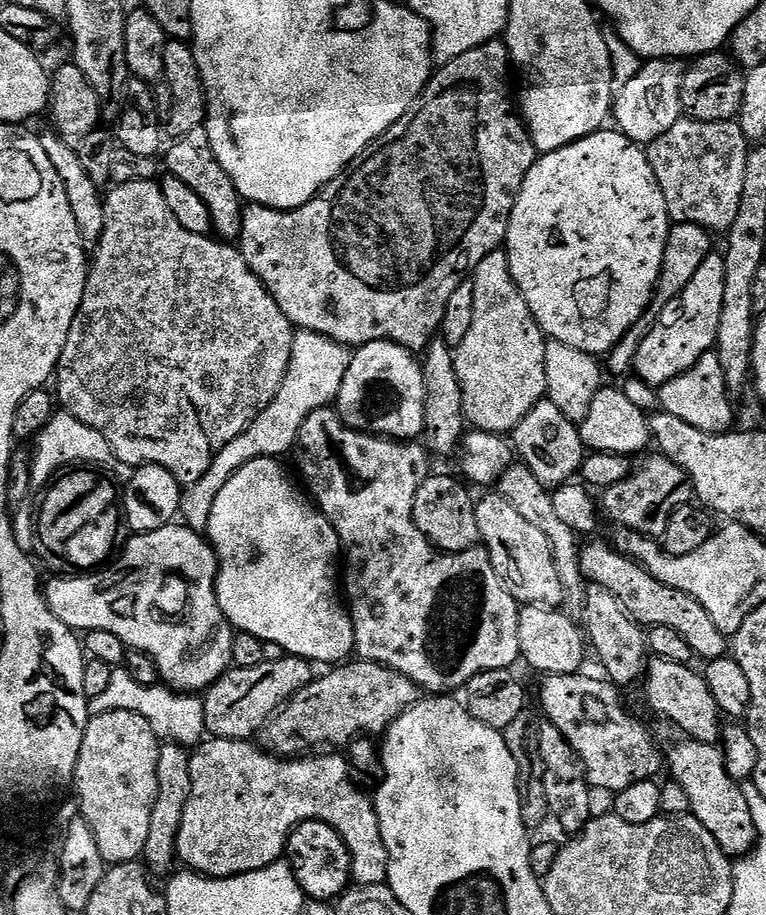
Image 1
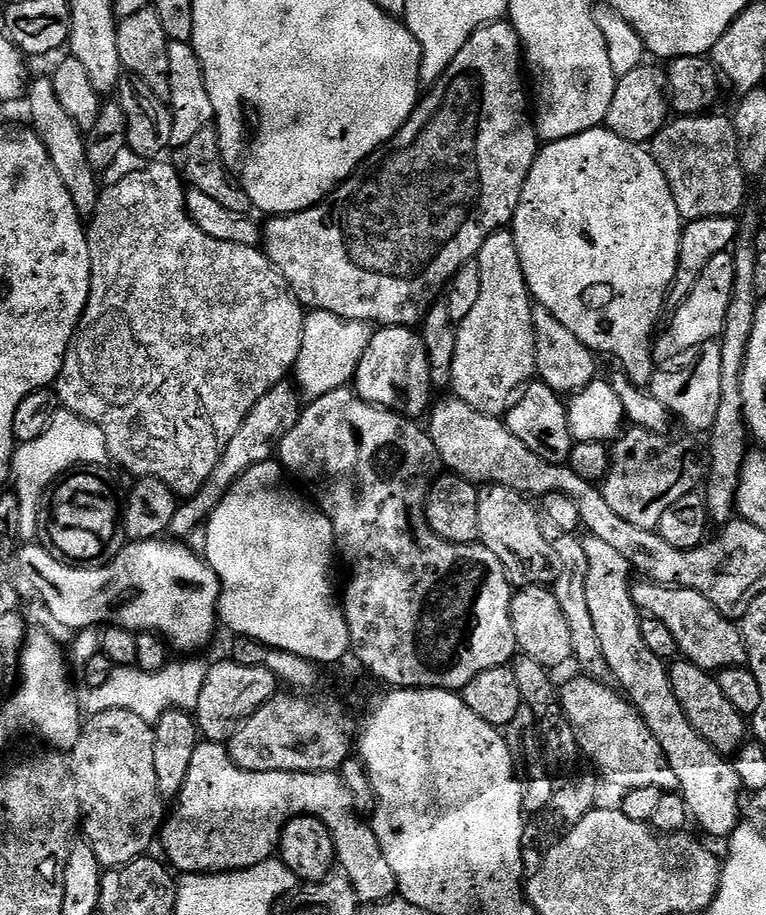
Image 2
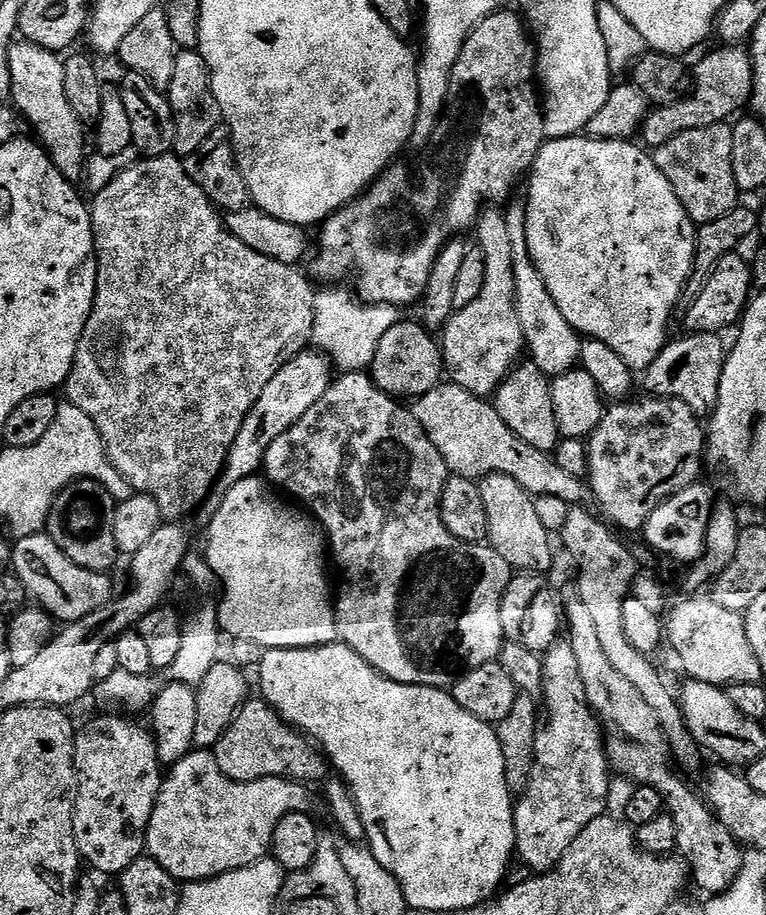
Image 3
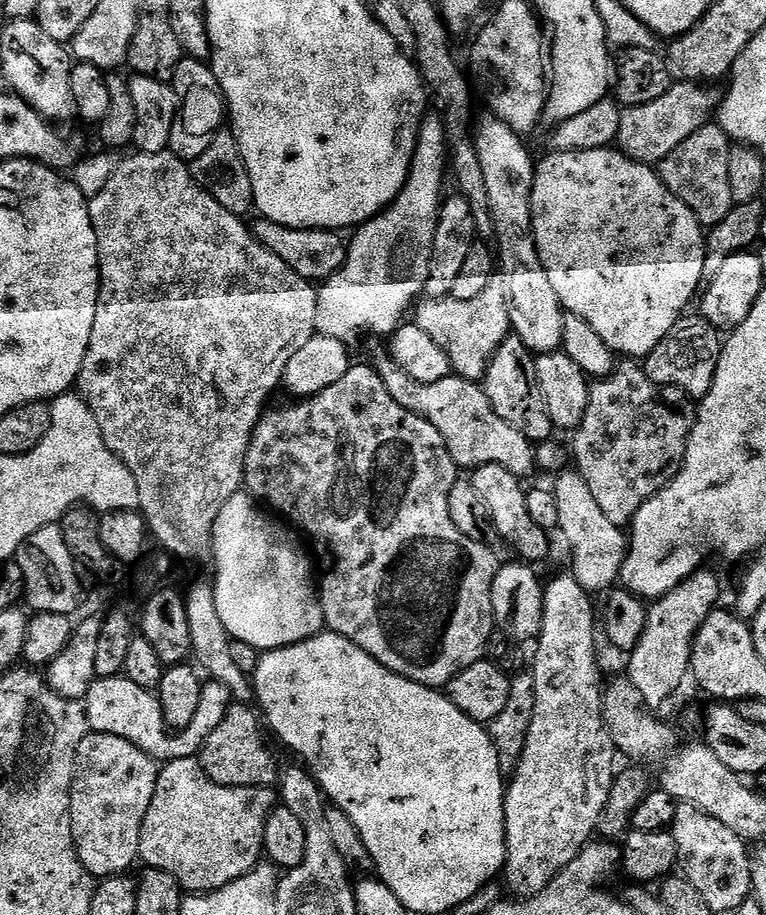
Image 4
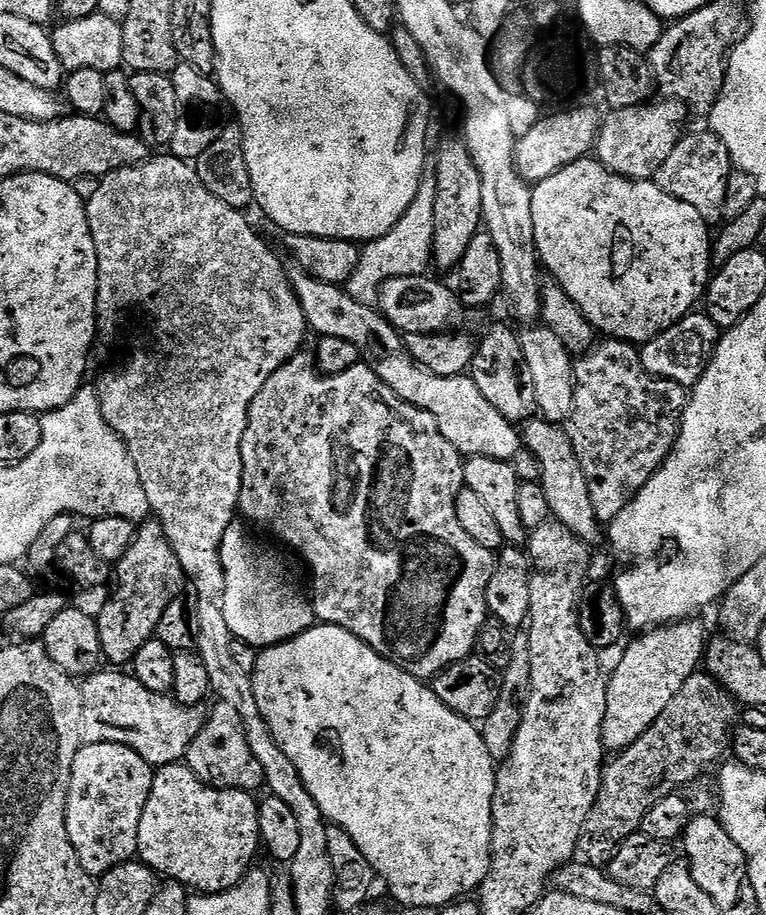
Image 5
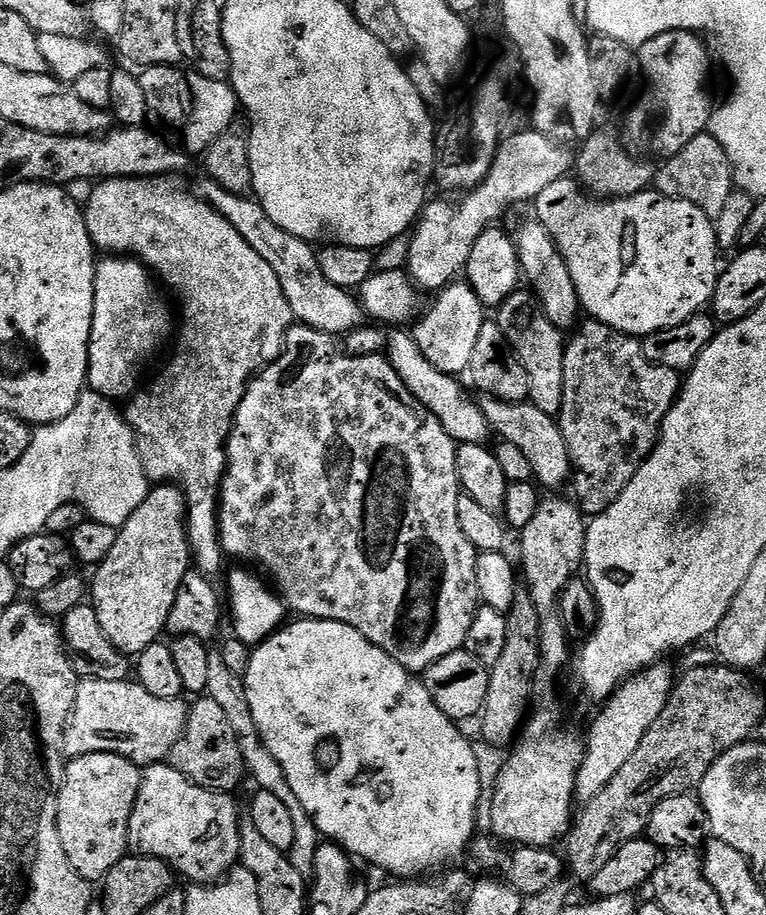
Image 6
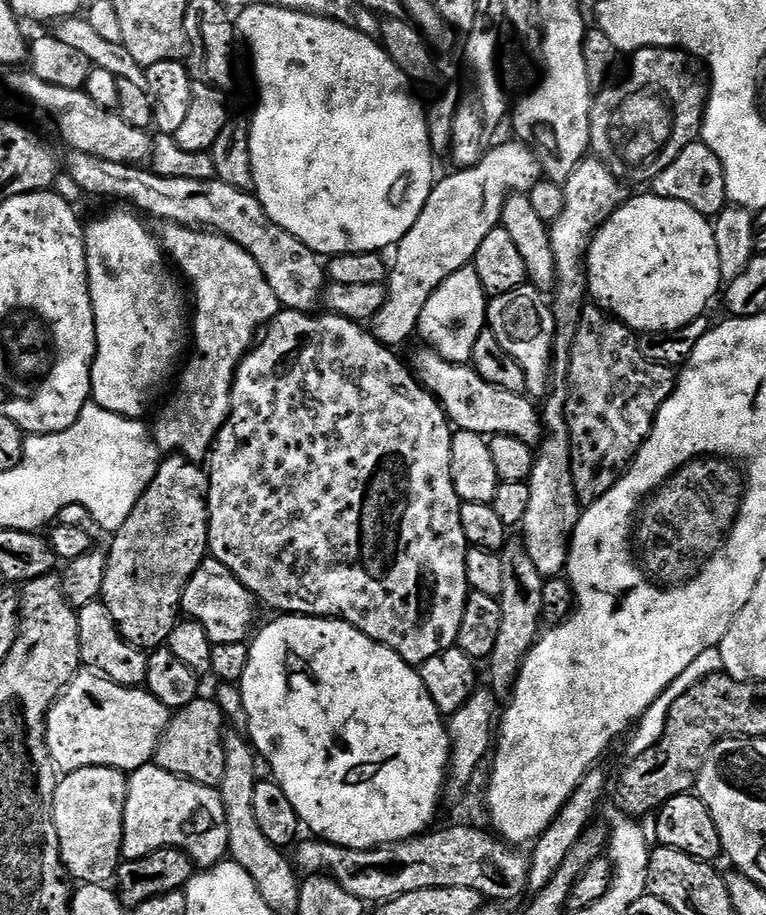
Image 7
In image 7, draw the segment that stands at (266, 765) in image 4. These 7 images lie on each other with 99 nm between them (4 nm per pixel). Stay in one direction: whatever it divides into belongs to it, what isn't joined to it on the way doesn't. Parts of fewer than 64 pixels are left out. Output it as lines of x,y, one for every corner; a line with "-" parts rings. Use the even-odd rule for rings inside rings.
198,698
190,702
190,706
171,713
166,730
156,746
154,762
170,774
204,784
207,788
216,788
225,766
226,717
215,699
204,699

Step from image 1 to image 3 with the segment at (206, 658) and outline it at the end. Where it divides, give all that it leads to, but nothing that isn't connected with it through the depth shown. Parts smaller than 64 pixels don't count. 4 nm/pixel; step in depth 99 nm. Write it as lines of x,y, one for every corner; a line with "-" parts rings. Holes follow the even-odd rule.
43,531
21,536
12,549
11,571
22,582
25,593
56,622
71,622
86,618
113,599
112,584
107,575
91,572
66,558
62,550

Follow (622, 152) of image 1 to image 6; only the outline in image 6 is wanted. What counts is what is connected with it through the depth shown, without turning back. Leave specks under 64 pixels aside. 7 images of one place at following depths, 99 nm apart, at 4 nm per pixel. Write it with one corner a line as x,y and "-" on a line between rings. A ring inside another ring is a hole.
565,178
558,182
550,182
550,186
546,186
546,190
542,190
542,194
538,194
534,208
540,211
537,212
538,219
554,238
566,266
570,266
570,278
574,278
574,290
578,290
581,309
591,319
602,322
619,332
624,332
627,336
643,338
655,332
678,326
682,322
686,322
691,316
697,315
701,310
709,307
716,289
716,277
718,275
718,264
716,268
716,252
718,253
716,226
713,217
702,214
702,210
698,210
698,206
685,200
661,196
655,190
645,190
633,196
619,198
593,198
575,179

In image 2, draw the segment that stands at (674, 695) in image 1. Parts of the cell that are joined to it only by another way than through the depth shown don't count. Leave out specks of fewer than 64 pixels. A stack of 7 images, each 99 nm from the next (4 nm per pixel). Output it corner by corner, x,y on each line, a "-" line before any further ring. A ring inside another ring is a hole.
687,662
679,663
673,663
670,668
672,689
678,702
688,714
690,726
694,726
694,730
698,730
702,739
710,742
710,746
714,746
714,750
718,750
722,754
739,752
744,747
746,737
750,732
745,717
740,716
738,710
734,710
734,706
730,706
730,702
726,702
726,694
722,694
722,690
718,690
715,675
703,672
701,668

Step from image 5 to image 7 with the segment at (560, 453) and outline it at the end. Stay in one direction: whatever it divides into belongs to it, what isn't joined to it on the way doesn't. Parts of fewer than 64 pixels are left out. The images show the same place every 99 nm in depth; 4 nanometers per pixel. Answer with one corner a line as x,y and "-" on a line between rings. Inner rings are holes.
423,351
410,360
414,375
432,393
436,403
459,431
473,432
485,438
509,436
530,445
537,443
538,408
532,405
535,403
527,395
502,390
486,382
468,364
451,364
436,352

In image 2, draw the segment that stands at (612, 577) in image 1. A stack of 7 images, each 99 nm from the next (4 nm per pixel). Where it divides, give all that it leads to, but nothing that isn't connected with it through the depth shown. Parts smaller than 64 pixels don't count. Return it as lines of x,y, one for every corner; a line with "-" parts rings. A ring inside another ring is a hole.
651,582
636,583
631,585
634,606
645,617
662,622
662,626
670,630
679,655
687,663
701,668
703,672
715,674
723,668
739,668
747,661
744,635
740,633
739,623
723,616
705,596
698,594
698,590
663,588

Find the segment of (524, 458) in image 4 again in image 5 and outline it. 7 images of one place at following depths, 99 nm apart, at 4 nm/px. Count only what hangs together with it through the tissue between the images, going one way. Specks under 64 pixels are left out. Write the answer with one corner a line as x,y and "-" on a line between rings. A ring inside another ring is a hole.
289,267
287,274
294,294
302,306
302,314
306,318
309,329
313,333
317,332
316,336
320,338
329,336
352,342
360,352
361,361
367,364
370,370
374,370
374,374
378,374
378,378
382,378
382,382
386,382
386,386
390,390
394,390
394,394
398,394
398,398
431,414
442,438
446,438
446,442
450,442
450,446
459,450
461,457
485,456
509,462
515,461
516,455
522,451
522,436
517,425
513,421
507,420
502,414
498,414
498,410
494,410
494,406
490,406
490,402
486,402
486,398
482,398
482,390
478,390
478,386
474,386
471,375
439,376
420,367
416,359
408,353
405,337
384,317
383,312
377,310
373,305
358,302
341,285
318,282
318,278
306,274
301,268

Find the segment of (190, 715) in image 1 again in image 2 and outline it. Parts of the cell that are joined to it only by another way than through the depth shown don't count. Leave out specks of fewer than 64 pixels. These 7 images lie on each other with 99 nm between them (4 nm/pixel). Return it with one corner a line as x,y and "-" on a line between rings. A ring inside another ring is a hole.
105,627
100,633
100,650
103,656
110,658
113,670
110,678
102,686
87,689
82,696
82,708
88,716
102,714
102,710
130,710
130,714
138,714
138,718
147,724
155,725
162,714
171,712
192,712
198,704
202,685
206,680
209,663
198,660
196,656
173,659
162,670
154,674
146,674
133,665
138,658
137,633
125,628

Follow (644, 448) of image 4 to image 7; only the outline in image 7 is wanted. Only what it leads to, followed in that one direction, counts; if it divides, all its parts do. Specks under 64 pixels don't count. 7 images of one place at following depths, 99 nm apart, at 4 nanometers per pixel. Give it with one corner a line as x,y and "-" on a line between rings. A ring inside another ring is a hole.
595,306
585,307
582,318
578,322
578,334
574,334
574,346
570,354
570,370
568,371
568,397
566,398
566,410
564,417
568,423
568,441
572,447
572,477
574,478
574,490
576,497
580,499
581,505
587,506
592,504
598,498
602,498
602,494
606,494
613,486
619,482
620,477
628,470
632,459
638,454
638,450
644,445
644,439
650,434
650,430
656,421
656,411
664,405
666,398
670,398
670,394
676,388
677,373
673,371
667,364
654,364
640,353
640,345
638,343
637,333
627,328
620,320
614,316
608,315
602,308

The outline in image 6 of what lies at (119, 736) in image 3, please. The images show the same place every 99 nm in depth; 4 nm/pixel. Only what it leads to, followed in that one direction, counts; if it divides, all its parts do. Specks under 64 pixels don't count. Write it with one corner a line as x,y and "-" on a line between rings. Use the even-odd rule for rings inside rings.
109,752
82,754
81,756
71,757
71,759
65,763
64,781
60,783
60,793
56,796
56,805
58,806
58,838
62,838
62,850
66,850
66,858
70,858
70,866
74,866
74,870
83,880
89,882
103,881
104,877
110,874
110,870
114,870
114,866
118,866
118,862
122,862
122,858
129,855
130,845
128,843
128,831
130,830
132,811
134,810
136,799
140,793
141,775
141,765
135,764
133,760
127,760
118,754
110,754

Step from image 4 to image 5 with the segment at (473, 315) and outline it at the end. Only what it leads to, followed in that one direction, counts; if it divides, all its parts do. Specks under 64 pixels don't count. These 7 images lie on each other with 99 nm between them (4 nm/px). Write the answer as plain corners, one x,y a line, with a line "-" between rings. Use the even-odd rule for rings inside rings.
431,275
392,278
380,287
379,311
401,334
408,336
430,336
456,330
464,320
466,309
459,295
444,284
431,280

